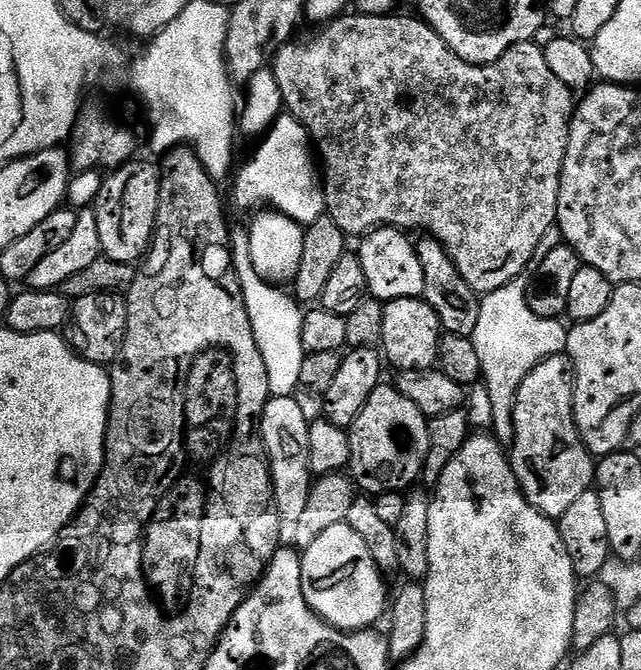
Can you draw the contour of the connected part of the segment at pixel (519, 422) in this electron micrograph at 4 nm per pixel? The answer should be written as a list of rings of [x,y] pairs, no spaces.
[[[561,354],[546,358],[530,374],[526,374],[526,382],[518,386],[518,398],[514,402],[514,442],[510,446],[510,459],[512,472],[524,497],[530,502],[532,508],[537,508],[544,516],[559,521],[566,509],[582,494],[586,494],[596,479],[596,464],[584,440],[576,428],[576,419],[572,409],[572,390],[574,377],[572,375],[572,362],[567,355]]]

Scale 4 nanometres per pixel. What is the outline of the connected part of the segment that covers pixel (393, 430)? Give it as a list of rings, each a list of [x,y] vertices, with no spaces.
[[[382,382],[374,390],[374,394],[370,394],[370,402],[366,402],[366,406],[362,406],[362,414],[358,414],[358,418],[352,423],[351,429],[348,432],[348,441],[350,442],[350,462],[348,468],[350,469],[351,479],[354,481],[357,489],[361,493],[367,494],[369,497],[375,498],[386,494],[387,492],[403,493],[404,488],[411,486],[415,480],[421,479],[424,463],[428,457],[428,451],[430,450],[430,430],[428,429],[429,417],[422,414],[422,410],[418,410],[418,406],[414,406],[414,402],[410,402],[410,398],[406,394],[402,394],[391,383]]]

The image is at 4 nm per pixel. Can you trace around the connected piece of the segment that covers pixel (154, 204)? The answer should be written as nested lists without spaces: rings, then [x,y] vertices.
[[[136,158],[121,164],[109,176],[103,181],[101,192],[94,203],[100,251],[109,260],[135,265],[145,259],[156,230],[160,169],[155,163],[143,164],[140,158]]]

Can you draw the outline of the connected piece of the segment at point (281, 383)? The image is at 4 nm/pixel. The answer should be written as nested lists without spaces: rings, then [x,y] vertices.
[[[247,231],[231,233],[230,251],[232,267],[236,269],[236,277],[240,280],[240,293],[244,296],[246,314],[254,330],[254,342],[258,342],[262,362],[266,362],[269,393],[272,396],[293,395],[300,388],[302,362],[306,355],[302,346],[304,312],[301,305],[289,293],[288,297],[283,287],[268,283],[258,276],[250,256],[250,238]]]

